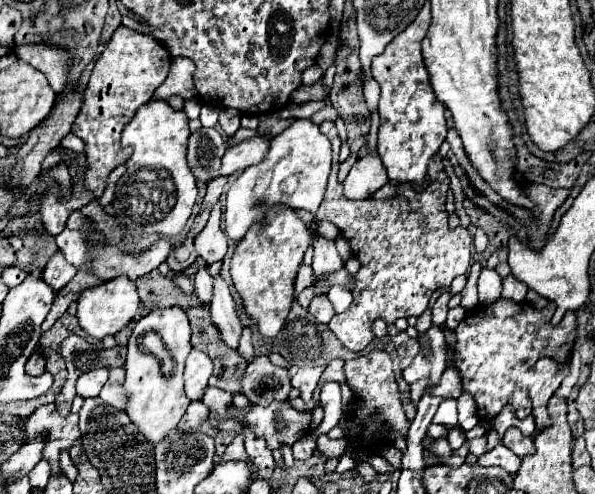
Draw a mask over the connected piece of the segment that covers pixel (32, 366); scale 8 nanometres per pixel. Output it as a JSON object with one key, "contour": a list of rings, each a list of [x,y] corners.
{"contour":[[[33,353],[27,361],[27,367],[25,371],[31,375],[31,377],[37,377],[37,375],[43,375],[45,373],[45,357],[39,355],[39,353]]]}

